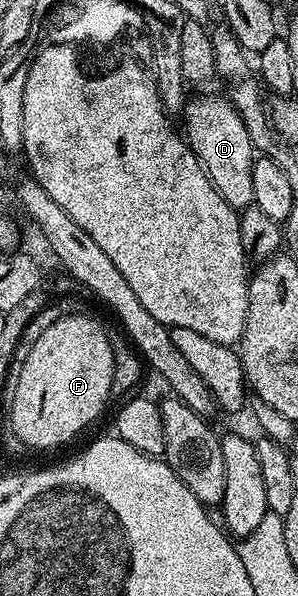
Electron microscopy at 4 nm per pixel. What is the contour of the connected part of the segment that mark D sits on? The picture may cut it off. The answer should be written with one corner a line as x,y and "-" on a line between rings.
225,96
198,97
186,109
186,142
196,159
204,167
208,179
220,191
220,199
236,211
241,211
254,204
252,191
252,167
256,160
256,150
244,127
244,119
227,101

